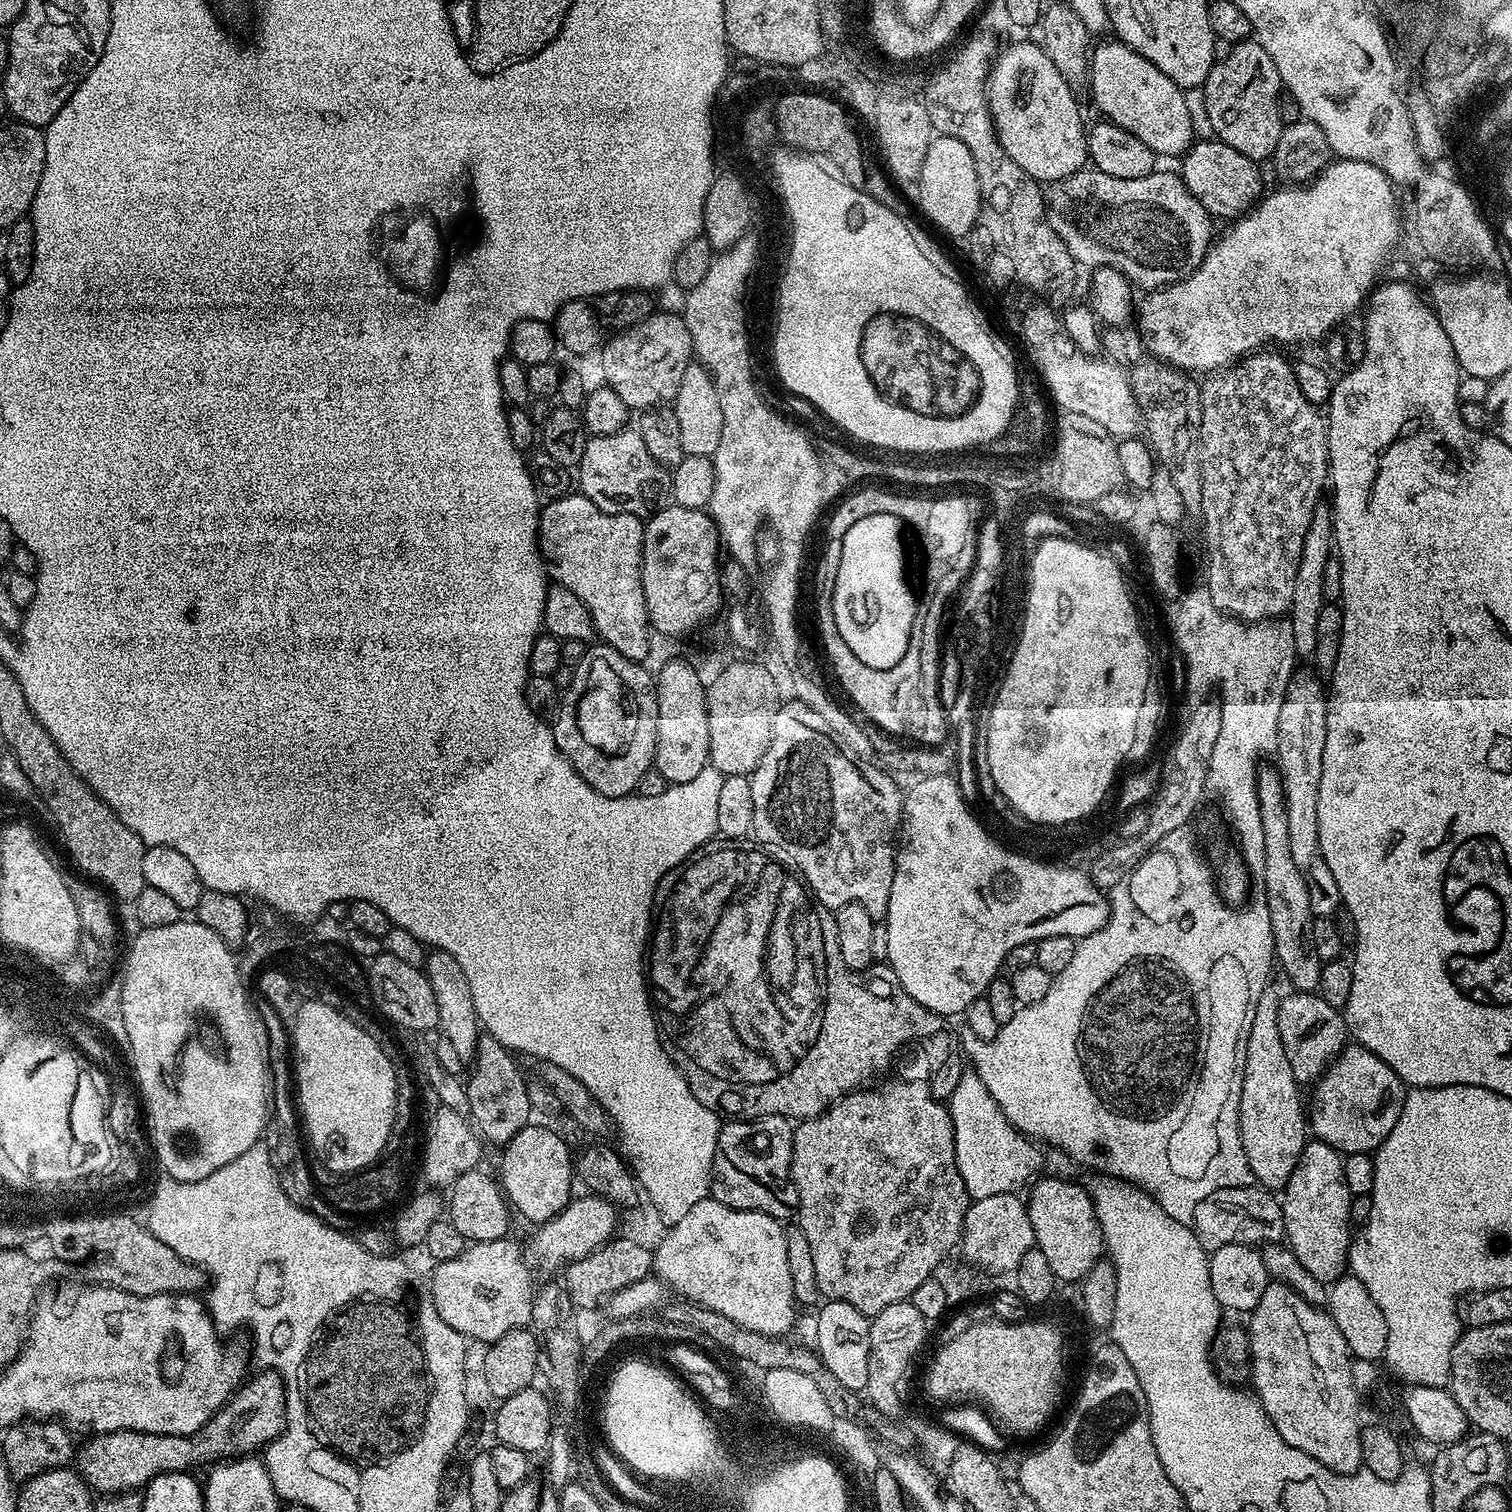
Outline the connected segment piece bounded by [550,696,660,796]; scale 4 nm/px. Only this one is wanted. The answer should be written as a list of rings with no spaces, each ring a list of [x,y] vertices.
[[[561,696],[555,717],[550,724],[558,750],[562,750],[574,770],[578,770],[580,777],[594,790],[598,790],[598,794],[633,795],[638,786],[638,778],[642,778],[642,774],[646,774],[646,770],[653,767],[648,756],[654,760],[656,758],[656,747],[652,744],[652,728],[658,730],[658,706],[652,708],[652,704],[648,704],[648,696],[644,696],[644,704],[640,704],[640,720],[636,720],[636,748],[632,748],[632,752],[624,752],[620,760],[608,760],[608,756],[600,756],[600,752],[596,752],[592,744],[584,744],[584,736],[576,732],[576,720],[572,720],[572,712],[576,712],[576,700],[572,700],[572,696],[568,696],[568,700]]]

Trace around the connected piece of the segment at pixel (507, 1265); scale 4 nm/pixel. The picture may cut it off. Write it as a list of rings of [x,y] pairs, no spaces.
[[[512,1238],[495,1240],[494,1242],[473,1243],[465,1252],[444,1260],[436,1268],[430,1283],[432,1301],[446,1326],[458,1330],[469,1341],[484,1340],[491,1342],[502,1338],[515,1328],[523,1328],[532,1319],[532,1297],[534,1285],[532,1286],[532,1272],[524,1261],[518,1245]]]

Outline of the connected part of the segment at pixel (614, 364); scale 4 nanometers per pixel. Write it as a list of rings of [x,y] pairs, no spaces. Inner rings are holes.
[[[656,310],[646,319],[638,321],[628,328],[621,328],[614,335],[617,336],[612,336],[609,340],[607,337],[606,343],[598,352],[600,368],[604,371],[603,383],[612,388],[614,394],[618,394],[618,398],[622,398],[622,402],[626,402],[629,410],[653,409],[675,401],[682,382],[682,374],[686,374],[688,365],[694,360],[688,320],[680,314],[675,316],[672,312]]]

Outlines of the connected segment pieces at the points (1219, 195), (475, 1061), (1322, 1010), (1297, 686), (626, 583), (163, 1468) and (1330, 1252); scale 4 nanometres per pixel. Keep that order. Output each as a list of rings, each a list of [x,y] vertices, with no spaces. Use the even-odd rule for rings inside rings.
[[[1200,138],[1182,157],[1184,165],[1178,168],[1178,175],[1184,185],[1202,202],[1209,216],[1219,218],[1228,216],[1235,218],[1244,215],[1249,208],[1259,201],[1262,195],[1260,189],[1260,172],[1257,161],[1246,158],[1246,154],[1238,154],[1230,146],[1226,146],[1215,138]]]
[[[481,1035],[476,1046],[476,1055],[470,1061],[470,1071],[466,1076],[466,1087],[470,1100],[469,1117],[476,1132],[489,1144],[503,1146],[527,1126],[530,1103],[527,1097],[529,1081],[520,1073],[516,1065],[517,1057],[493,1036]]]
[[[1296,992],[1291,995],[1285,995],[1278,1006],[1278,1034],[1282,1034],[1282,1050],[1286,1050],[1290,1070],[1294,1070],[1301,1085],[1308,1086],[1319,1080],[1324,1069],[1340,1055],[1350,1033],[1341,1009],[1330,1006],[1330,1002],[1316,992]]]
[[[1295,673],[1289,680],[1287,692],[1279,711],[1276,736],[1276,762],[1283,778],[1286,826],[1289,827],[1290,854],[1294,862],[1306,868],[1317,859],[1318,842],[1318,789],[1322,780],[1322,755],[1326,744],[1327,697],[1321,681],[1313,674]]]
[[[569,494],[549,499],[541,507],[538,537],[547,575],[582,598],[582,606],[590,610],[596,636],[603,643],[618,650],[622,658],[637,662],[647,661],[653,636],[640,569],[644,526],[645,521],[634,514],[604,512],[590,498]]]
[[[275,1370],[267,1371],[249,1375],[228,1397],[227,1404],[193,1436],[159,1436],[145,1432],[96,1434],[79,1445],[75,1467],[93,1493],[132,1494],[163,1472],[188,1472],[196,1470],[192,1468],[199,1464],[212,1466],[229,1458],[259,1453],[283,1434],[288,1422],[285,1377]]]
[[[1309,1139],[1296,1163],[1294,1174],[1282,1189],[1282,1207],[1286,1243],[1298,1262],[1302,1262],[1302,1266],[1306,1266],[1314,1278],[1333,1282],[1345,1275],[1348,1249],[1354,1239],[1350,1227],[1352,1197],[1351,1190],[1346,1186],[1344,1156],[1326,1142]]]

